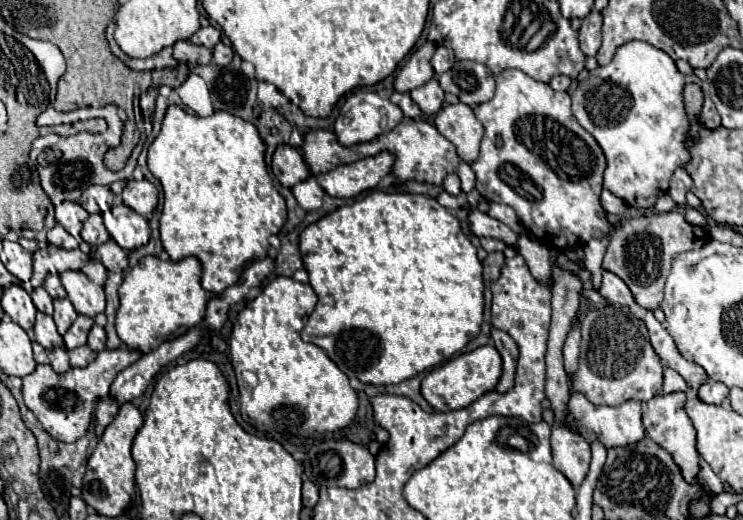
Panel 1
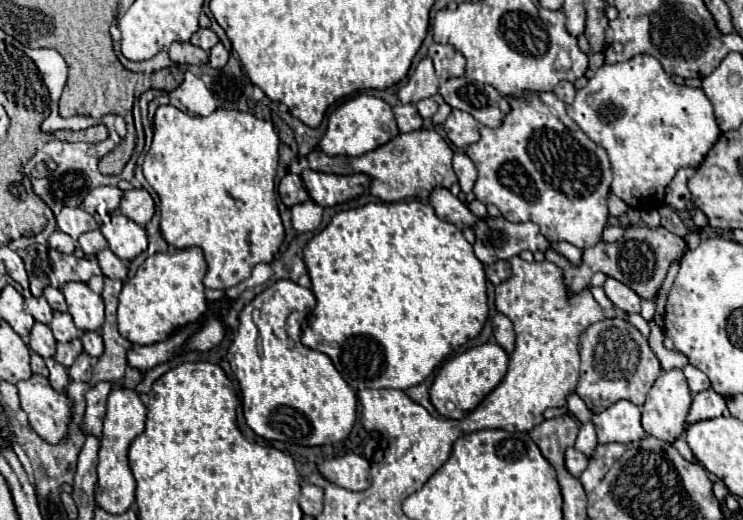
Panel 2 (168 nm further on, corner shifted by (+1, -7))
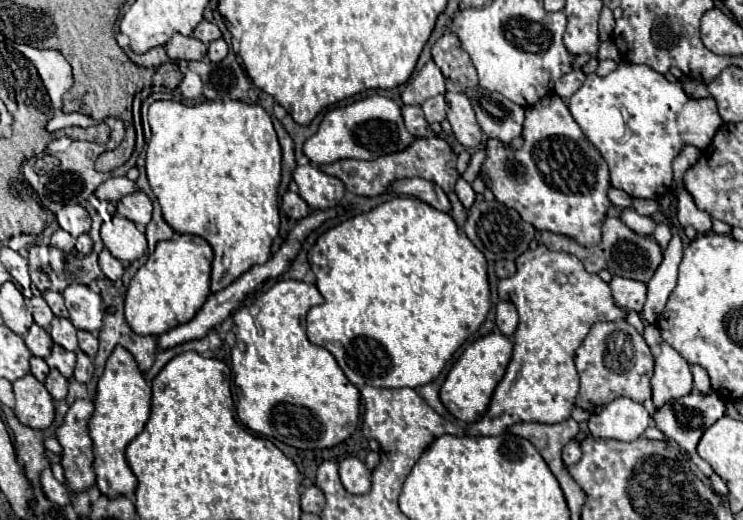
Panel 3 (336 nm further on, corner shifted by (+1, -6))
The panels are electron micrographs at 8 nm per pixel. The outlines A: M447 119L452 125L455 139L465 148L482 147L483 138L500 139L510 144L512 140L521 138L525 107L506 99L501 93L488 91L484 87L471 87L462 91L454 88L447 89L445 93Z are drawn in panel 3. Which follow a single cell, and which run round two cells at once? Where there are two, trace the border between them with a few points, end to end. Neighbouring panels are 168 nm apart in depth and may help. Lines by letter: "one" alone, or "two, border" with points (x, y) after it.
A: two, border (462, 91), (469, 101), (476, 122), (485, 137)

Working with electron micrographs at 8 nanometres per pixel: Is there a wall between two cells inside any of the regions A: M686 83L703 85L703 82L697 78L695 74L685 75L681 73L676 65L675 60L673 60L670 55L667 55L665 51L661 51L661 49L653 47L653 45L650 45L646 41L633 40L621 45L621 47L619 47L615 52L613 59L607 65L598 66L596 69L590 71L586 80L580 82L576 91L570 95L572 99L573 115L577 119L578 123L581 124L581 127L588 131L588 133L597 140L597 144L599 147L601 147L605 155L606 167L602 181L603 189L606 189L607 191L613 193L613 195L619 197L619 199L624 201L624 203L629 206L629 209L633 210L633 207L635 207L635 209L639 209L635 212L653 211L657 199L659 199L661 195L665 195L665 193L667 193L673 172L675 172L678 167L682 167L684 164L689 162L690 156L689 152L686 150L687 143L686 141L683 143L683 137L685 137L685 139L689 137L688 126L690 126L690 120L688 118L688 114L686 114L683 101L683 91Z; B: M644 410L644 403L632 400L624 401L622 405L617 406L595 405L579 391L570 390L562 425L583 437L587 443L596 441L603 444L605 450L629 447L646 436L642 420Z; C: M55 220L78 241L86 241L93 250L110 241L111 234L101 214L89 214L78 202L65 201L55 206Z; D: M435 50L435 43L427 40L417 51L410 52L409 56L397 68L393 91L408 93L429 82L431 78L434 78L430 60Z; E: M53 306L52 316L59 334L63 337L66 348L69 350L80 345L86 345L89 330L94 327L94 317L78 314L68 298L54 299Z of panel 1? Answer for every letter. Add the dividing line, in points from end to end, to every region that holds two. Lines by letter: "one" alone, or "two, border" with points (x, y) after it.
A: one
B: one
C: two, border (89, 214), (82, 223), (79, 233), (82, 239)
D: one
E: two, border (78, 314), (70, 327), (61, 335)

